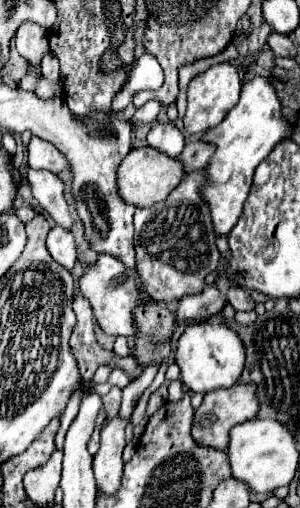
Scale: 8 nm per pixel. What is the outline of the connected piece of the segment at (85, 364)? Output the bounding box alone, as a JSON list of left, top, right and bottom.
[71,294,113,382]

